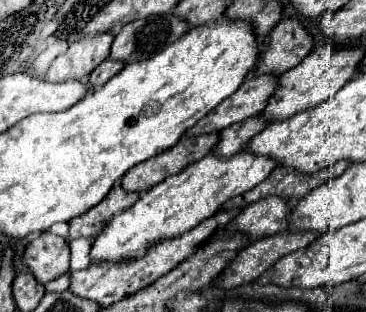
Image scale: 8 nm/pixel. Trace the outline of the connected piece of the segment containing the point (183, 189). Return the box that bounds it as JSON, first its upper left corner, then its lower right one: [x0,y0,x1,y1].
[90,153,276,263]

